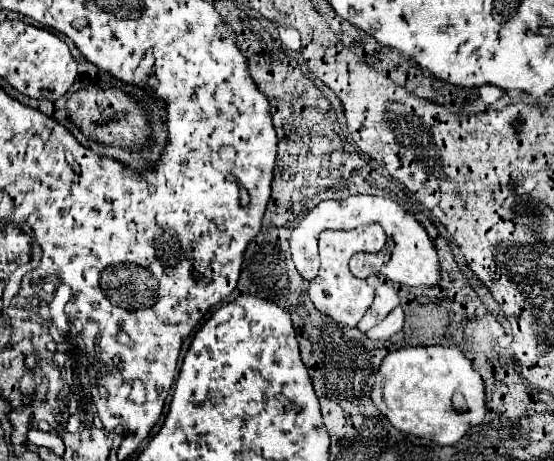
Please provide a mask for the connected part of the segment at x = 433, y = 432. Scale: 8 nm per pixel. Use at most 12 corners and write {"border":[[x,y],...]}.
{"border":[[402,347],[372,403],[398,431],[454,445],[484,383],[458,347]]}

